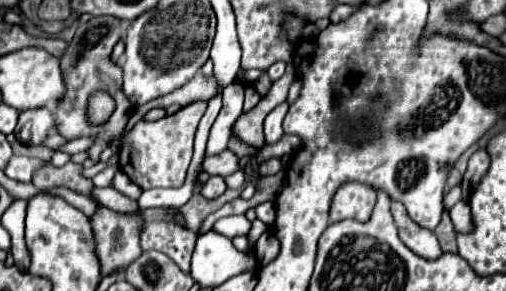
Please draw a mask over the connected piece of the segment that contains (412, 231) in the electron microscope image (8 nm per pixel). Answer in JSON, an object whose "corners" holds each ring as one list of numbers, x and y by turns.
{"corners":[[399,201,391,203,391,213,393,213,395,225,399,229,399,239,413,253,417,253,419,257,425,257,425,259,437,259,443,253,435,233,429,229,423,229,423,227,417,227,417,223,413,223,413,219,407,217,405,207]]}

